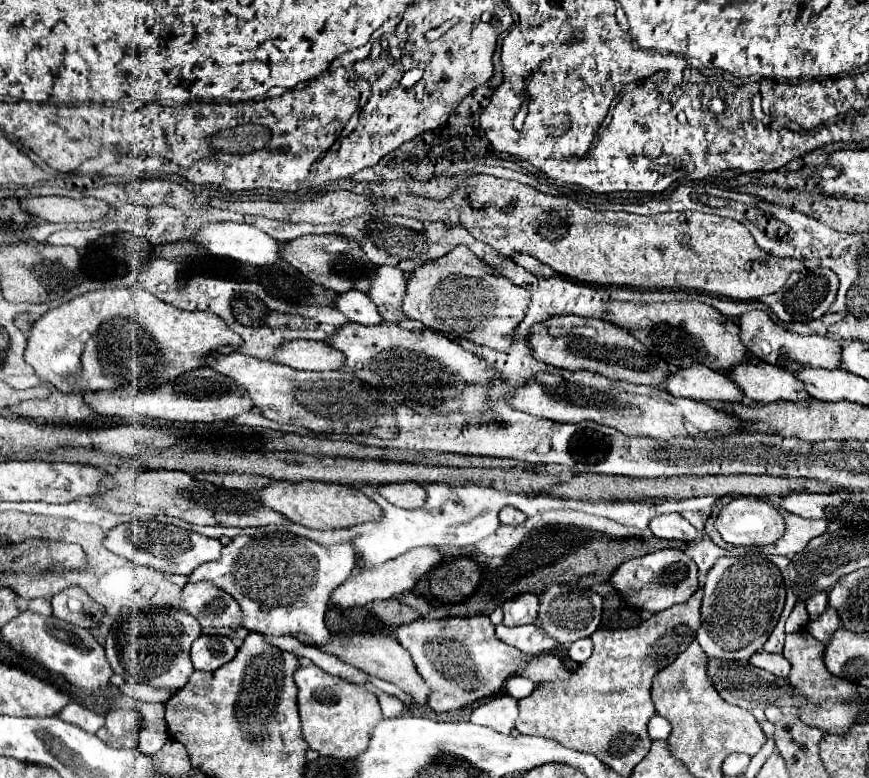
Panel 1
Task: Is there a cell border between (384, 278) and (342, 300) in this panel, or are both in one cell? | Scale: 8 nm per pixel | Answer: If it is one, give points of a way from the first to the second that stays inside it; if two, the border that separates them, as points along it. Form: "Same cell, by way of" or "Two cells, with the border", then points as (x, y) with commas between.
Two cells, with the border (368, 293), (369, 297), (371, 297), (371, 299), (375, 302), (375, 305), (377, 306), (377, 309), (379, 310), (381, 317), (383, 317), (384, 322)

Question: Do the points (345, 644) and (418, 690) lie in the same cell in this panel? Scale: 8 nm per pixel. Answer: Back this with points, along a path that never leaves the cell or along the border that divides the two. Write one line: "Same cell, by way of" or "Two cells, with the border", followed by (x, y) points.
Same cell, by way of (394, 667)

